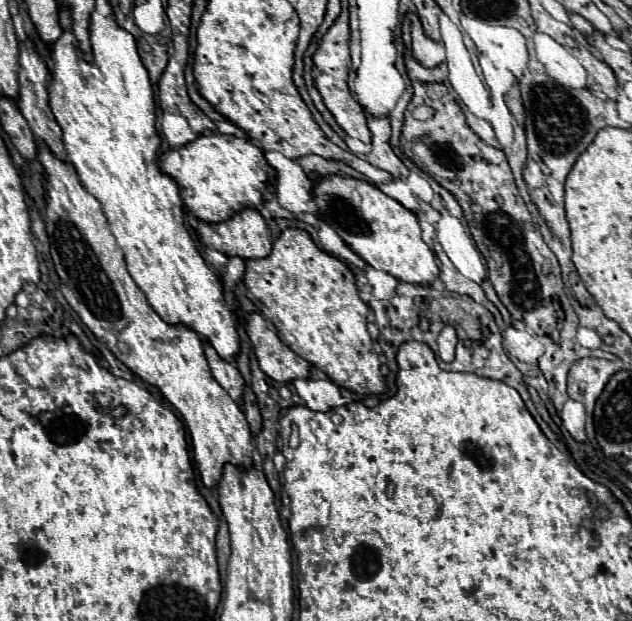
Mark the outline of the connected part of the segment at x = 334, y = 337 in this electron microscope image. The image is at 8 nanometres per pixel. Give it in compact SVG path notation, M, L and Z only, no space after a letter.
M285 228L273 242L273 250L267 258L245 260L243 282L247 288L247 298L257 306L265 320L275 324L279 340L287 344L297 356L323 370L339 388L347 388L359 396L383 394L389 390L385 376L381 374L381 362L375 344L367 332L369 306L359 298L355 274L343 260L321 250L305 230Z

